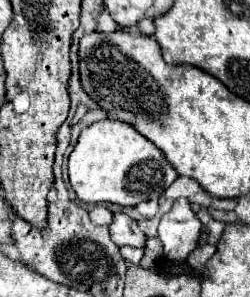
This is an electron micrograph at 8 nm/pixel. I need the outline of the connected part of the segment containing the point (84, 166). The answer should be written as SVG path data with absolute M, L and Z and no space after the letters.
M102 119L82 129L74 151L68 157L68 175L80 201L92 205L116 203L122 207L132 207L140 201L148 201L152 195L162 195L178 177L154 143L144 139L132 125L112 119Z

